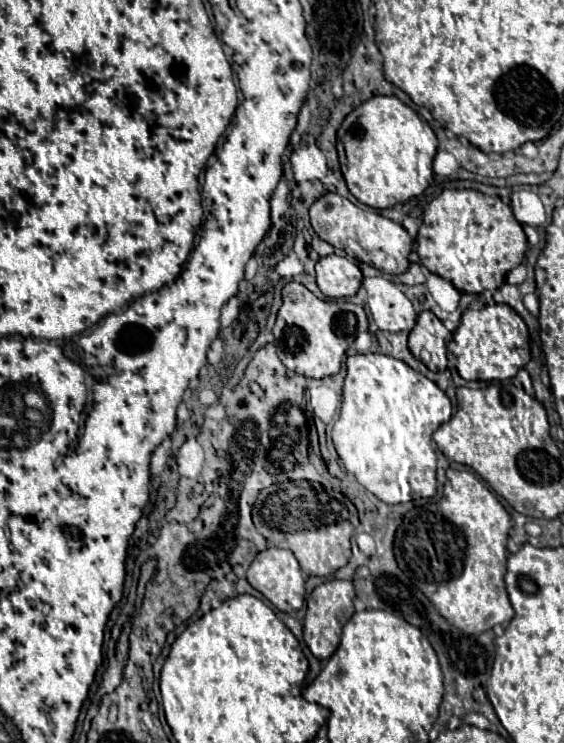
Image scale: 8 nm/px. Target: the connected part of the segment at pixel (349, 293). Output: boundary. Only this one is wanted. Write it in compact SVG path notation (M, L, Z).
M339 255L321 257L315 265L315 271L317 271L317 285L321 293L329 299L353 297L361 287L363 275L359 265L345 257Z

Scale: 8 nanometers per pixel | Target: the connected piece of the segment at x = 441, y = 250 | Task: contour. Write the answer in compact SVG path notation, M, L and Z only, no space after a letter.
M445 189L423 209L423 221L417 233L417 255L425 269L447 279L461 293L495 291L505 283L505 275L521 265L527 251L527 237L511 209L499 199L473 189Z

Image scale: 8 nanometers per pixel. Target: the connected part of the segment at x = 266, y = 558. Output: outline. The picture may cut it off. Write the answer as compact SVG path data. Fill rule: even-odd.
M265 539L265 551L261 551L261 553L257 553L257 557L253 559L253 563L251 563L251 567L249 567L249 571L247 571L247 581L251 583L251 587L253 589L257 589L265 599L269 599L271 601L271 605L275 605L277 609L281 609L281 611L287 611L287 613L291 613L291 611L297 611L297 609L301 609L303 607L303 597L305 597L305 581L303 581L303 575L301 575L301 567L299 567L299 563L297 563L297 559L295 559L295 555L291 553L291 551L287 551L287 549L277 549L277 547L269 547L266 549L266 539Z

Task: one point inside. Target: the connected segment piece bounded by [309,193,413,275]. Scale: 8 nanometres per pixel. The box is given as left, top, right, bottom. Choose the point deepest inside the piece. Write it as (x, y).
(371, 238)

